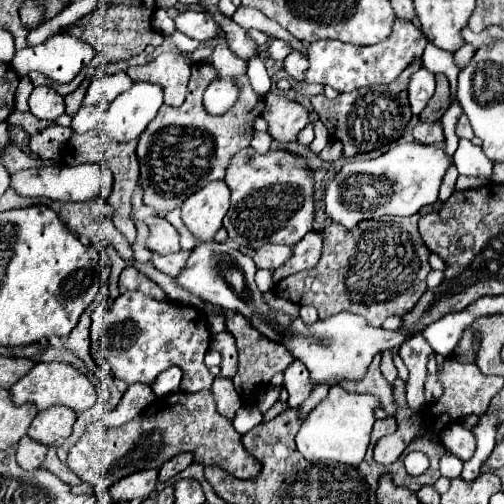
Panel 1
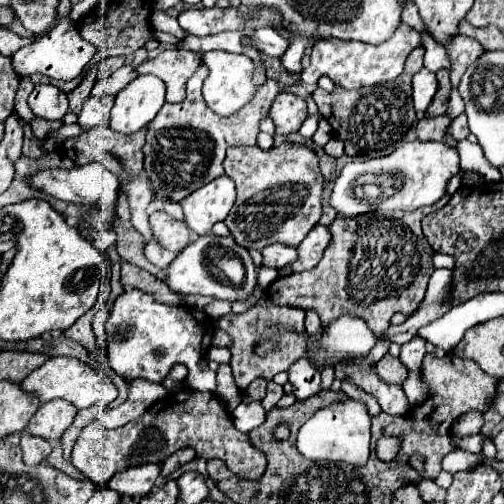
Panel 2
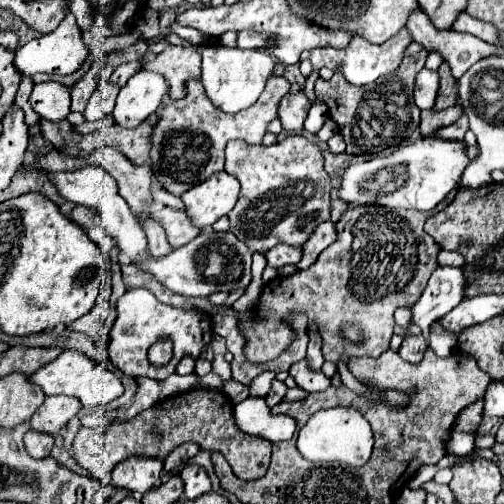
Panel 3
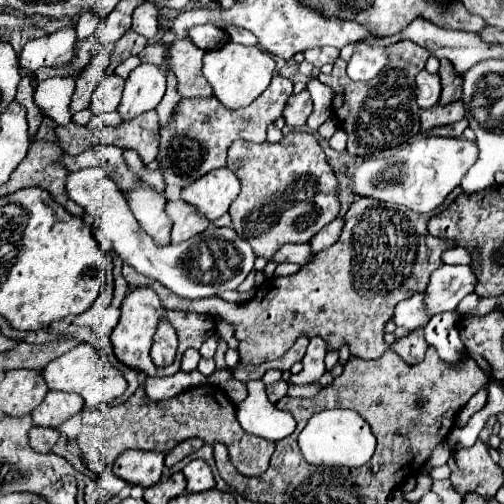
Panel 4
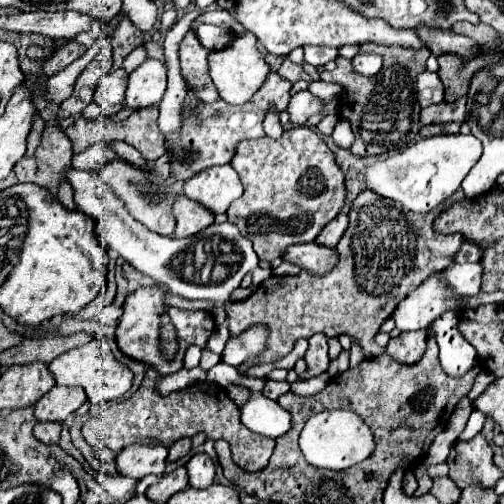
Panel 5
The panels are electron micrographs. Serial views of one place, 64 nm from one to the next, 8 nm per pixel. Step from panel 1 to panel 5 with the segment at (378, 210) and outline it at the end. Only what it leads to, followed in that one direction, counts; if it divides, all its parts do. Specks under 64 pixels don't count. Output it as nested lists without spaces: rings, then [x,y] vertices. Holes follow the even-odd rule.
[[[442,134],[420,138],[414,144],[394,151],[392,156],[372,162],[364,170],[364,190],[400,202],[412,212],[430,212],[456,192],[466,172],[480,156],[480,140],[472,134]]]

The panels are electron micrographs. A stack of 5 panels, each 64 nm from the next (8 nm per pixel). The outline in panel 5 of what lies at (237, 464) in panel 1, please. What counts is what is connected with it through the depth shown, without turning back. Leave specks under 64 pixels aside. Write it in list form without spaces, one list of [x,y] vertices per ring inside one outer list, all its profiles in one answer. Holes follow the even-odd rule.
[[[148,368],[140,388],[124,402],[108,404],[94,418],[86,420],[82,426],[84,440],[92,446],[94,454],[100,456],[102,450],[112,450],[118,454],[130,444],[162,444],[172,446],[180,438],[192,438],[198,432],[204,432],[210,440],[226,440],[232,450],[232,460],[246,472],[260,472],[268,466],[268,460],[274,450],[274,440],[266,436],[256,436],[240,424],[240,408],[228,398],[228,392],[222,386],[200,382],[192,388],[172,392],[172,396],[160,396],[154,392],[154,370]]]

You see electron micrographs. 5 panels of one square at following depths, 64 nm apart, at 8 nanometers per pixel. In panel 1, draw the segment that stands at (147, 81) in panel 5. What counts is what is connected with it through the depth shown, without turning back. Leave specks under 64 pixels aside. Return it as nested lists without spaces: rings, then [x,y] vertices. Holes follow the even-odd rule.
[[[134,84],[120,94],[104,118],[104,134],[114,142],[138,140],[162,106],[162,92],[156,84]]]

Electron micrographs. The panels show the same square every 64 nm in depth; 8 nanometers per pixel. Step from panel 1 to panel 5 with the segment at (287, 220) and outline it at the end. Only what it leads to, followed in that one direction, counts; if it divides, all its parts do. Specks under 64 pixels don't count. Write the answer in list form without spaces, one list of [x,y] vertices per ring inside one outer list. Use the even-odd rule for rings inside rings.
[[[296,126],[290,128],[282,134],[282,138],[260,138],[260,140],[242,140],[236,146],[236,154],[230,162],[230,166],[238,172],[242,184],[244,184],[244,194],[234,200],[228,208],[228,220],[238,226],[240,234],[254,242],[254,252],[258,254],[260,260],[276,260],[282,256],[284,248],[292,244],[302,244],[302,242],[314,242],[320,230],[338,216],[342,210],[344,198],[346,198],[346,188],[344,188],[344,174],[338,168],[332,152],[324,144],[322,136],[306,126]]]

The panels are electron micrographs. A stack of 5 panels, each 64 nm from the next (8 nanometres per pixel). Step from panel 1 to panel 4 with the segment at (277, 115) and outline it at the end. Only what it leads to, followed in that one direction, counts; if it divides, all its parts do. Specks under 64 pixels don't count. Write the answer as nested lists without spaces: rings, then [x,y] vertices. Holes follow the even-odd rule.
[[[302,90],[300,94],[292,94],[284,106],[284,120],[290,128],[302,128],[306,124],[308,114],[312,112],[312,100],[308,90]]]

